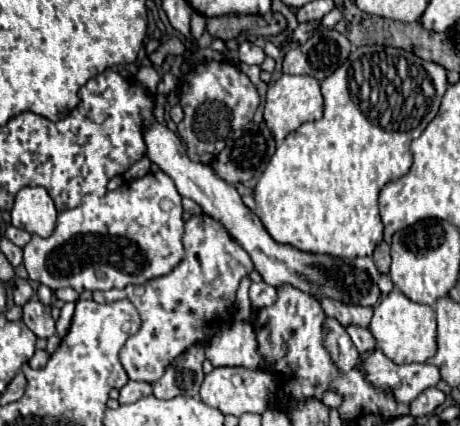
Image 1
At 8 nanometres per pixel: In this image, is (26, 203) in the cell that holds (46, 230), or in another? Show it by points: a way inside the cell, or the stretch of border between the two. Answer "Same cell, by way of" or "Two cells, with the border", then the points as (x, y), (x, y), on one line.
Same cell, by way of (45, 230)

